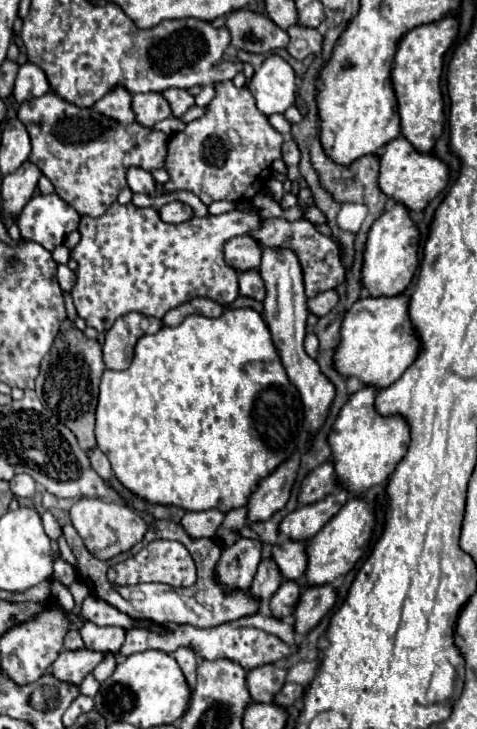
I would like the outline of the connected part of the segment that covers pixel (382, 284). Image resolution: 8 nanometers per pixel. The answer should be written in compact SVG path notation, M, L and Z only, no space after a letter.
M393 202L371 226L363 256L363 286L373 296L395 296L405 292L419 266L419 238L421 232L411 220L407 206Z

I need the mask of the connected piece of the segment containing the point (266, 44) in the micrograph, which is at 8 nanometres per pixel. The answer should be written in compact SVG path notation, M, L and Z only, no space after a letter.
M237 10L227 16L225 28L231 34L231 46L249 54L267 54L277 48L285 48L289 36L277 28L273 20L255 10Z

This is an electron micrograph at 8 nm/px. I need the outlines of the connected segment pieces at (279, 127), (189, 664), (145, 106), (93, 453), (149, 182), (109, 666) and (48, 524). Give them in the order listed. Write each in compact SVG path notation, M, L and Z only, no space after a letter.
M277 114L277 116L269 116L269 124L277 130L277 132L281 132L283 136L287 136L287 134L291 134L291 124L285 120L285 116L283 114Z
M181 646L181 648L177 648L177 650L175 650L175 654L173 654L173 656L175 656L175 660L179 662L179 666L181 666L183 674L187 676L189 686L191 686L191 690L193 690L195 676L197 676L197 656L195 656L195 652L193 652L191 648Z
M159 92L135 94L133 96L133 110L135 110L135 120L139 124L149 126L149 128L171 116L171 106L163 98L163 94L159 94Z
M93 448L89 450L89 458L91 458L91 466L93 470L103 478L103 480L109 480L113 476L113 470L111 470L111 464L107 460L107 456L99 450L99 448Z
M129 168L127 184L133 192L141 192L141 194L149 194L149 196L155 194L155 190L157 190L155 178L147 170L141 170L141 168Z
M107 656L95 670L93 670L93 676L97 682L105 682L115 670L115 658L113 656Z
M43 512L43 526L45 526L45 532L51 540L59 540L59 536L63 536L63 528L61 524L55 520L55 516L51 512Z

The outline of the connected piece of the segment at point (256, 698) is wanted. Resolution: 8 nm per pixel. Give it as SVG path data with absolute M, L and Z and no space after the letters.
M265 664L247 672L247 688L253 702L273 702L285 684L287 670L277 664Z

